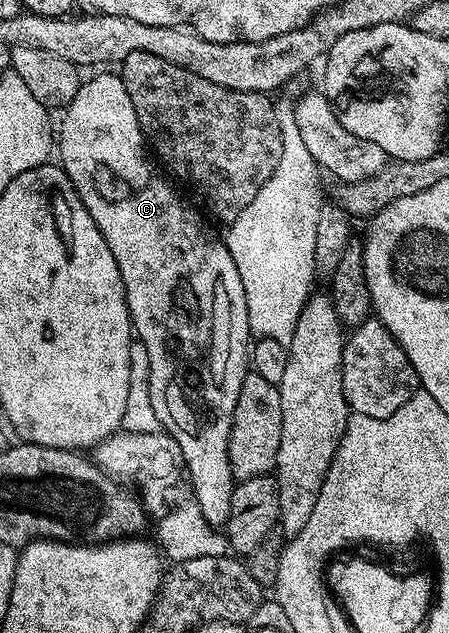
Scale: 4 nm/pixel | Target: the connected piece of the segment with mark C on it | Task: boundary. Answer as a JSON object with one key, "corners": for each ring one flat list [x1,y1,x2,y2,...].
{"corners":[[107,72,92,73,95,75,88,82,86,79,80,85,77,96,73,96,73,100,62,111,63,123,60,126,58,123,57,126,57,162,69,176,77,196,81,196,81,204,85,204,85,208,89,208,89,216,93,216,93,224,97,224,97,228,101,228,101,236,105,236,105,244,109,244,109,252,113,252,113,260,117,260,117,268,121,272,121,280,125,284,125,296,127,297,127,307,131,313,134,337,143,342,149,352,149,400,153,400,153,412,157,412,160,427,170,434,173,440,177,440,177,444,181,448,185,474,189,482,191,478,190,493,195,498,196,504,200,506,201,514,211,527,223,528,227,525,229,504,233,500,236,483,235,477,231,475,231,465,229,464,229,432,233,424,233,412,237,408,237,396,241,396,241,384,249,372,249,343,253,338,249,328,249,316,245,308,245,288,241,288,241,276,237,272,237,264,233,264,233,256,229,256,226,241,220,235,218,238,207,227,208,219,202,213,199,215,155,171,156,163,145,145,143,129,139,126,137,112,133,112,133,100,129,100,129,92,125,92,122,77,118,73,103,73]]}

